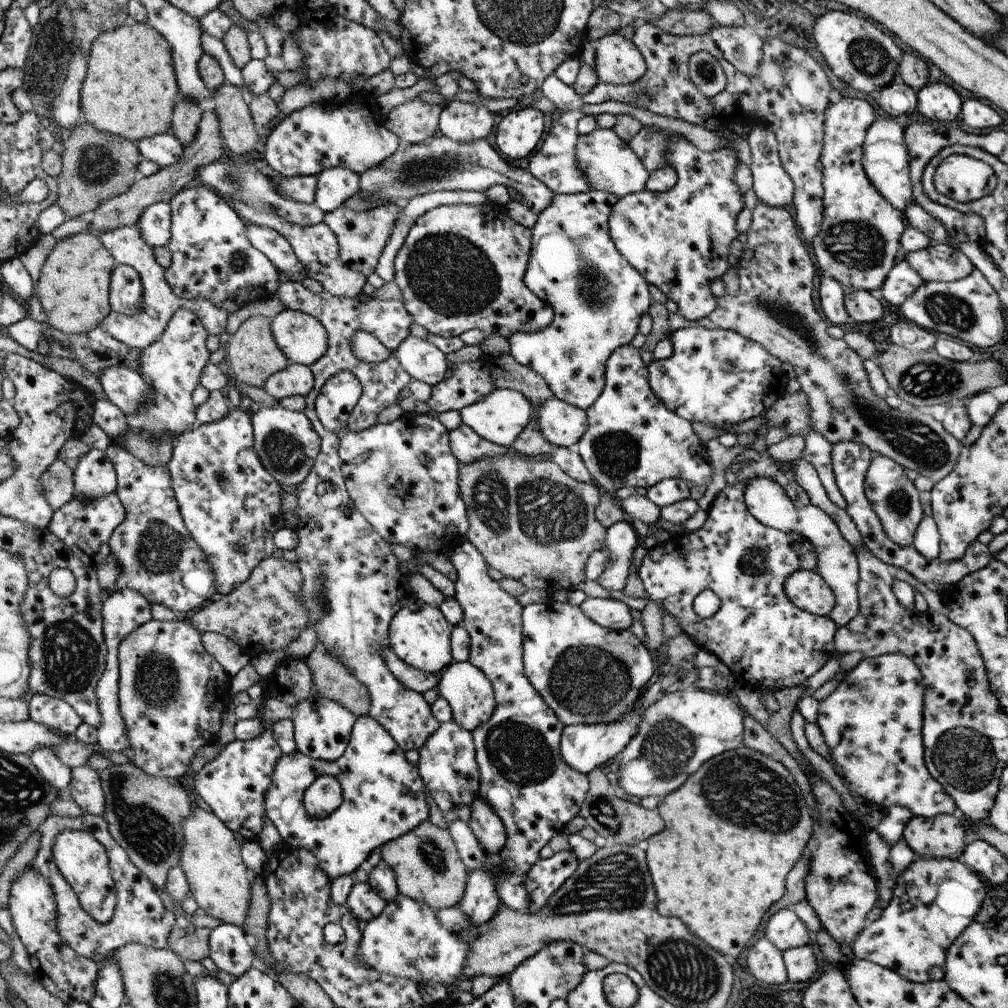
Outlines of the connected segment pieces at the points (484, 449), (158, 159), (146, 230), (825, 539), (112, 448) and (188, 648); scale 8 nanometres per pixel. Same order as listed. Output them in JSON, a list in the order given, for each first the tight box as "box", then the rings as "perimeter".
[{"box":[450,425,509,464],"perimeter":[[[464,425],[452,430],[450,436],[452,453],[461,464],[472,464],[486,456],[501,456],[509,450],[509,448],[484,440],[474,429]]]},{"box":[137,133,183,168],"perimeter":[[[162,133],[137,142],[143,159],[156,162],[162,168],[173,166],[182,158],[183,145],[174,134]]]},{"box":[137,201,171,248],"perimeter":[[[161,201],[148,206],[142,212],[137,226],[148,246],[154,248],[164,247],[170,243],[171,223],[170,203]]]},{"box":[746,478,860,627],"perimeter":[[[756,478],[748,480],[746,502],[753,517],[761,524],[784,533],[798,532],[811,542],[816,550],[818,564],[816,571],[823,580],[834,590],[838,603],[831,612],[830,617],[840,627],[846,627],[860,614],[859,606],[859,558],[850,541],[843,536],[838,522],[824,512],[823,509],[809,504],[807,507],[797,508],[788,498],[778,482],[772,478]]]},{"box":[106,444,217,614],"perimeter":[[[110,444],[106,452],[118,474],[118,490],[114,494],[123,502],[127,516],[109,544],[122,569],[115,590],[136,590],[152,605],[164,605],[175,614],[196,610],[217,592],[215,569],[187,531],[171,488],[170,469],[149,466],[118,445]]]},{"box":[119,618,232,782],"perimeter":[[[182,618],[181,620],[170,620],[156,622],[150,620],[143,627],[136,628],[131,634],[128,634],[119,647],[119,704],[120,714],[126,722],[128,740],[131,741],[131,747],[126,752],[123,752],[130,759],[130,763],[134,764],[139,770],[142,770],[146,775],[156,776],[156,778],[166,778],[171,782],[174,779],[180,778],[188,772],[191,767],[192,760],[209,742],[217,737],[221,730],[222,712],[226,712],[229,704],[232,702],[232,694],[230,694],[231,677],[222,669],[222,666],[206,652],[206,648],[200,642],[200,634],[198,629],[194,630],[194,625],[190,626],[188,621]]]}]

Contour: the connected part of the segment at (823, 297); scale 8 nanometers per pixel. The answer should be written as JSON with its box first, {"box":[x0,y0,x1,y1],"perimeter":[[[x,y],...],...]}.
{"box":[818,277,850,327],"perimeter":[[[822,277],[818,303],[821,305],[821,312],[838,327],[850,322],[847,314],[846,294],[843,286],[834,278]]]}

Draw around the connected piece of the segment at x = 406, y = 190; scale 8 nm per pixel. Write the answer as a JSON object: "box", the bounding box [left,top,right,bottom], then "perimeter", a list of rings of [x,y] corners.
{"box":[359,133,556,215],"perimeter":[[[440,133],[435,134],[432,138],[424,144],[405,144],[402,146],[400,152],[394,152],[390,158],[387,158],[378,167],[370,168],[368,171],[359,174],[359,190],[362,192],[370,192],[372,196],[377,196],[380,200],[395,200],[406,201],[428,192],[439,191],[478,191],[484,193],[491,186],[503,184],[508,188],[514,188],[520,196],[522,196],[523,203],[525,203],[532,212],[540,215],[551,206],[556,198],[556,194],[543,181],[537,180],[529,170],[520,168],[520,165],[508,164],[506,160],[502,160],[502,156],[484,140],[472,140],[472,144],[468,142],[458,142],[450,140]]]}

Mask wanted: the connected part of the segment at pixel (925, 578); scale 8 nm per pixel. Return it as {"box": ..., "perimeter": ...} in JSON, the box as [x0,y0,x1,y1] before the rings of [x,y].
{"box":[831,440,993,590],"perimeter":[[[844,440],[843,442],[832,444],[831,464],[833,467],[836,485],[842,494],[844,500],[848,504],[846,513],[850,519],[856,524],[862,542],[878,556],[885,564],[890,565],[892,568],[902,568],[905,572],[912,574],[916,580],[921,584],[928,586],[929,590],[935,590],[936,586],[944,586],[946,589],[955,587],[966,576],[978,572],[990,564],[993,559],[988,545],[981,544],[976,541],[968,548],[967,554],[963,559],[952,560],[952,562],[944,562],[940,558],[928,560],[928,558],[921,556],[918,549],[914,546],[899,546],[887,536],[883,530],[883,524],[880,521],[878,514],[872,509],[871,502],[867,500],[866,496],[866,479],[868,468],[871,467],[874,454],[868,449],[867,445],[859,444],[858,442],[851,442]]]}

